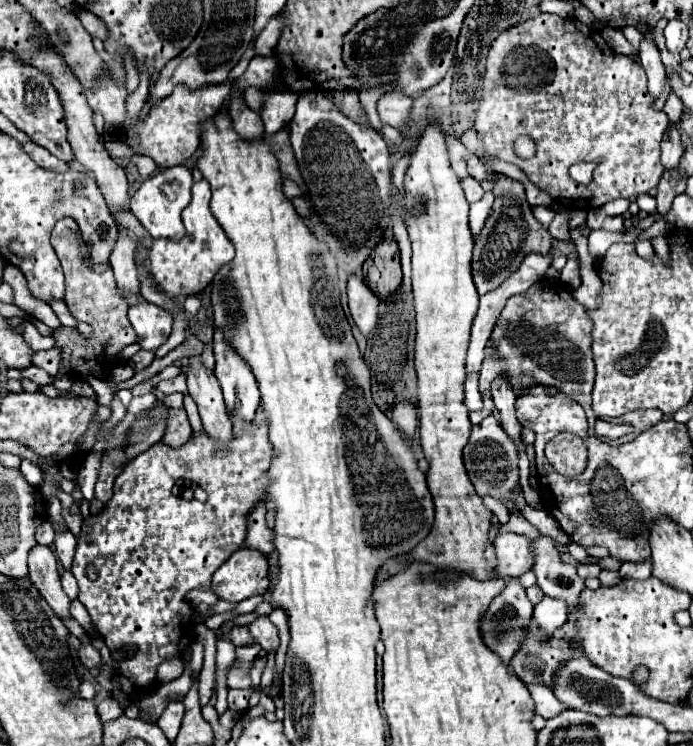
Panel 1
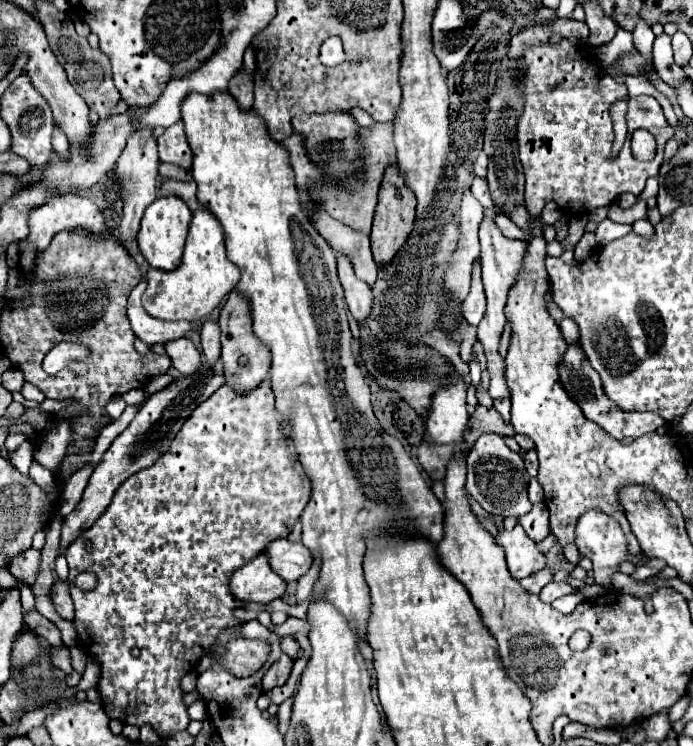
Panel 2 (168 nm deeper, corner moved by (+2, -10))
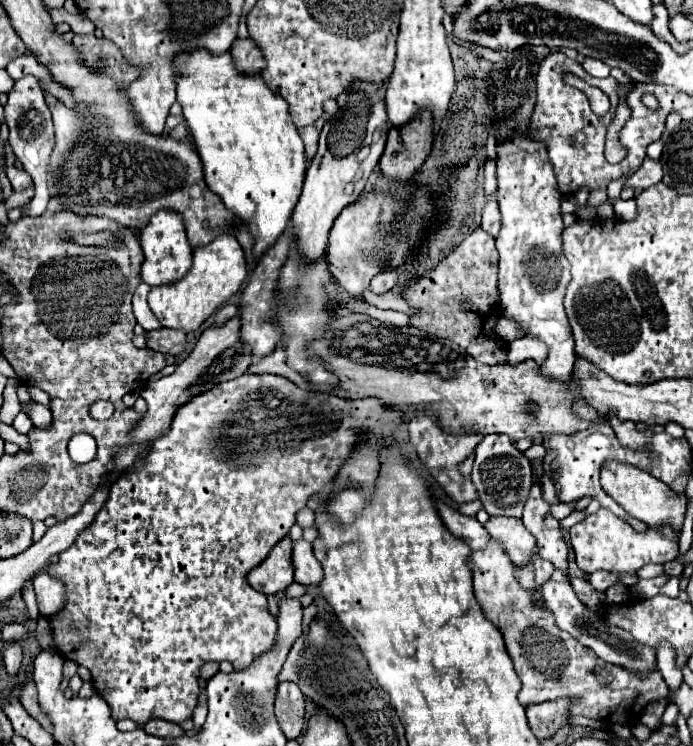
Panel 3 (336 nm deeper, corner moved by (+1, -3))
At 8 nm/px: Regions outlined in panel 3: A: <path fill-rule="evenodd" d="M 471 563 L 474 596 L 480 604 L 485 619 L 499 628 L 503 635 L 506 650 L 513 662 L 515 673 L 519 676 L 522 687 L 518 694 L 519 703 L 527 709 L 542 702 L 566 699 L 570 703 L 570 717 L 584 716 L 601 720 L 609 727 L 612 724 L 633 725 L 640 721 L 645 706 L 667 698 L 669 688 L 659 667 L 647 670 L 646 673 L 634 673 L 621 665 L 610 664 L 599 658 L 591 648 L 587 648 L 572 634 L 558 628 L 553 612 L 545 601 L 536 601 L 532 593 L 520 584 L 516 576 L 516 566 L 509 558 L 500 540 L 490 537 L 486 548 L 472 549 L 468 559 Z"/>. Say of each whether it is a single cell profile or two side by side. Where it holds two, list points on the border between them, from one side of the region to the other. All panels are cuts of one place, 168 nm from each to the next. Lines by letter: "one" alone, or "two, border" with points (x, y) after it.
A: one

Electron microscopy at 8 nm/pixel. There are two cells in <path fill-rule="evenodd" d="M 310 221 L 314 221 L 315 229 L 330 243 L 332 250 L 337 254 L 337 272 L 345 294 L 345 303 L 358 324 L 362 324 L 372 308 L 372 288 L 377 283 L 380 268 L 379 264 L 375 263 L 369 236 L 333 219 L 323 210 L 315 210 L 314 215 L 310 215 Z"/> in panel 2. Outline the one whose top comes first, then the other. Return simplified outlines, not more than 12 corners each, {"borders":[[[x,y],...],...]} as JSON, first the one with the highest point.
{"borders":[[[323,210],[310,215],[336,254],[373,288],[380,266],[369,236]],[[337,254],[347,308],[362,324],[372,308],[372,288],[356,277],[351,260]]]}

